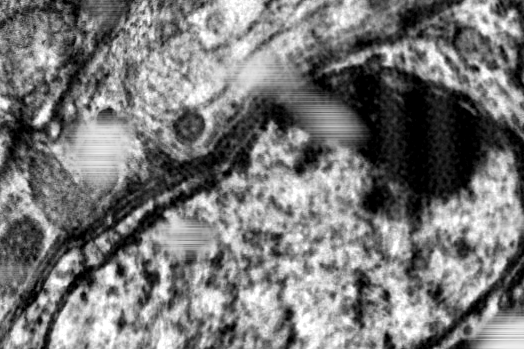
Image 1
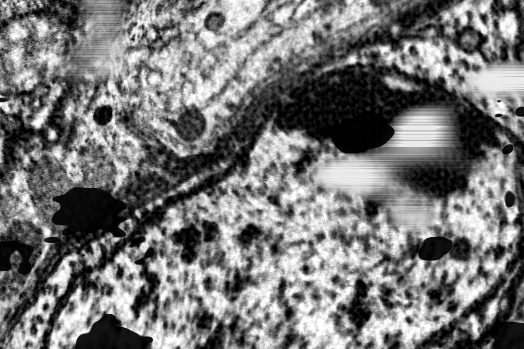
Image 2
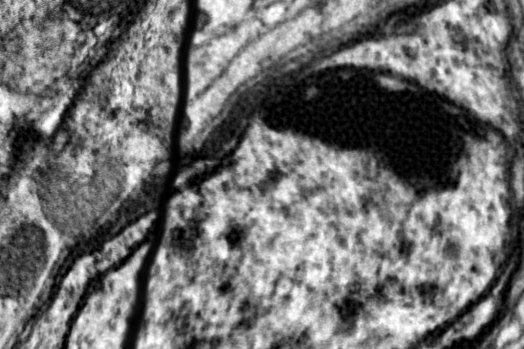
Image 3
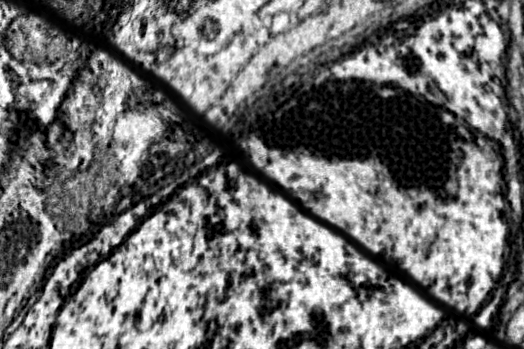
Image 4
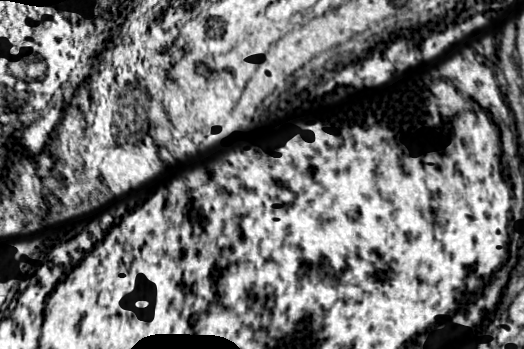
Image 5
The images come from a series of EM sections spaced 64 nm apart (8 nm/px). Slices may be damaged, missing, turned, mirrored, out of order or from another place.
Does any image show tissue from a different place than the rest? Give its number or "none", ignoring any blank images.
none

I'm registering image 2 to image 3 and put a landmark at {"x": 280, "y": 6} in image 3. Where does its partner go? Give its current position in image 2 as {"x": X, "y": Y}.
{"x": 290, "y": 7}

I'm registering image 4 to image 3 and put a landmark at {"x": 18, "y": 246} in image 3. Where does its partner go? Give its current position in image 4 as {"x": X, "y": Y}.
{"x": 13, "y": 238}

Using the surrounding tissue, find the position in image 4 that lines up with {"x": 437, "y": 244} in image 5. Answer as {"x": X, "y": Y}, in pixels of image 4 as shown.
{"x": 430, "y": 267}

